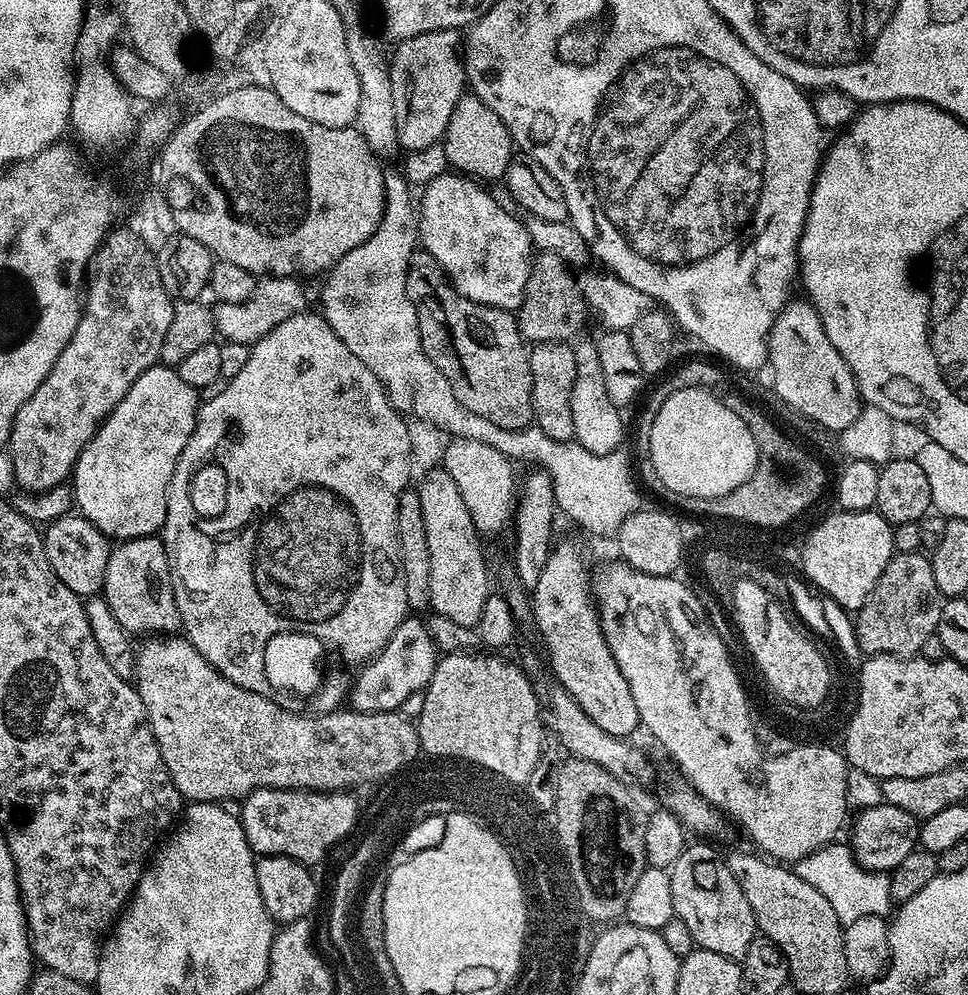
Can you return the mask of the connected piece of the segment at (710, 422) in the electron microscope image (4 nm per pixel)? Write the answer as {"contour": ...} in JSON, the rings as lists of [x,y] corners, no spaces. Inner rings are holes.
{"contour":[[[702,388],[678,390],[670,394],[659,407],[655,409],[656,417],[650,421],[649,438],[646,443],[650,466],[662,478],[662,482],[670,490],[682,495],[718,496],[730,494],[736,487],[742,486],[755,472],[759,461],[758,446],[754,437],[747,429],[746,422],[742,422],[724,405],[723,399],[711,391]]]}

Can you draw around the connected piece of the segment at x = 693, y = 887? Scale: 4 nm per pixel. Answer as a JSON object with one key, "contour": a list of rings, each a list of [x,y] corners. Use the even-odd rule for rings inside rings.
{"contour":[[[689,843],[668,872],[670,890],[674,893],[675,916],[682,918],[694,934],[697,948],[705,948],[714,954],[743,962],[750,942],[758,934],[754,910],[742,894],[742,886],[734,882],[727,863],[708,844]]]}

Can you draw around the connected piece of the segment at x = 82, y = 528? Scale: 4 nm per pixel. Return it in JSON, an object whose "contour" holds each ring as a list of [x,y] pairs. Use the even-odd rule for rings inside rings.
{"contour":[[[79,514],[63,516],[47,525],[43,537],[46,558],[54,574],[58,574],[58,578],[62,578],[62,582],[66,582],[66,586],[70,586],[76,596],[95,596],[103,589],[106,562],[112,553],[109,537],[103,536],[89,520]]]}

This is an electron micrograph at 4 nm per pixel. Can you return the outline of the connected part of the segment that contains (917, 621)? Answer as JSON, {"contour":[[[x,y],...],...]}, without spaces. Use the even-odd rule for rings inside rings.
{"contour":[[[896,552],[891,562],[882,570],[874,590],[866,598],[866,602],[855,613],[854,625],[857,644],[865,657],[870,656],[914,656],[921,651],[920,647],[928,639],[937,635],[942,619],[942,597],[934,582],[932,561],[920,552]]]}

